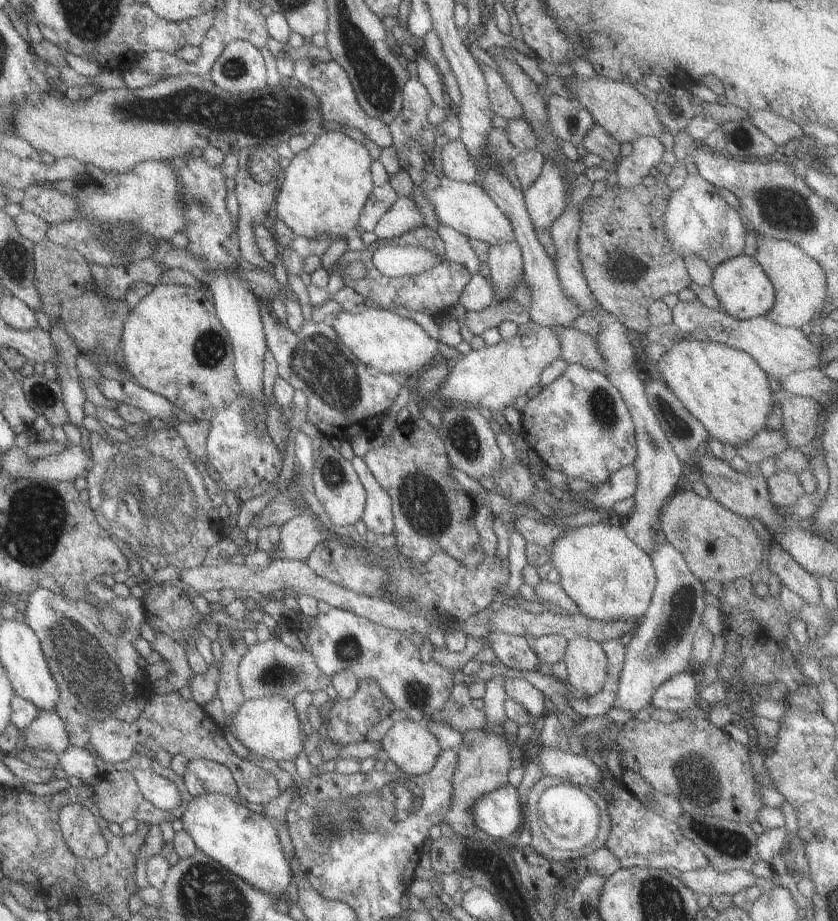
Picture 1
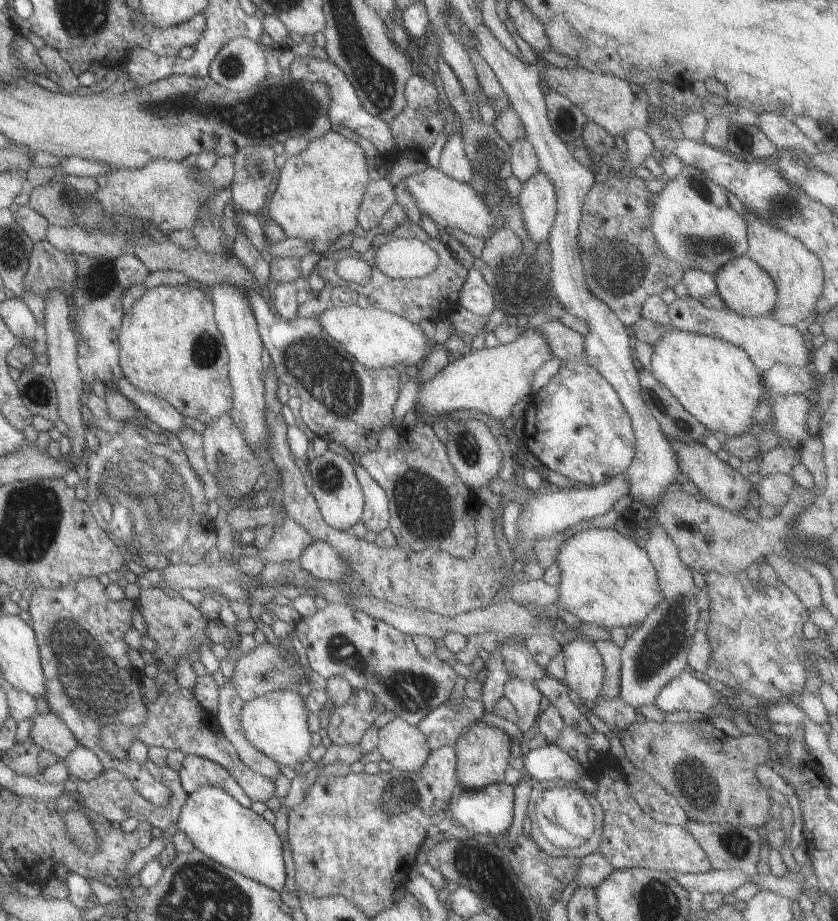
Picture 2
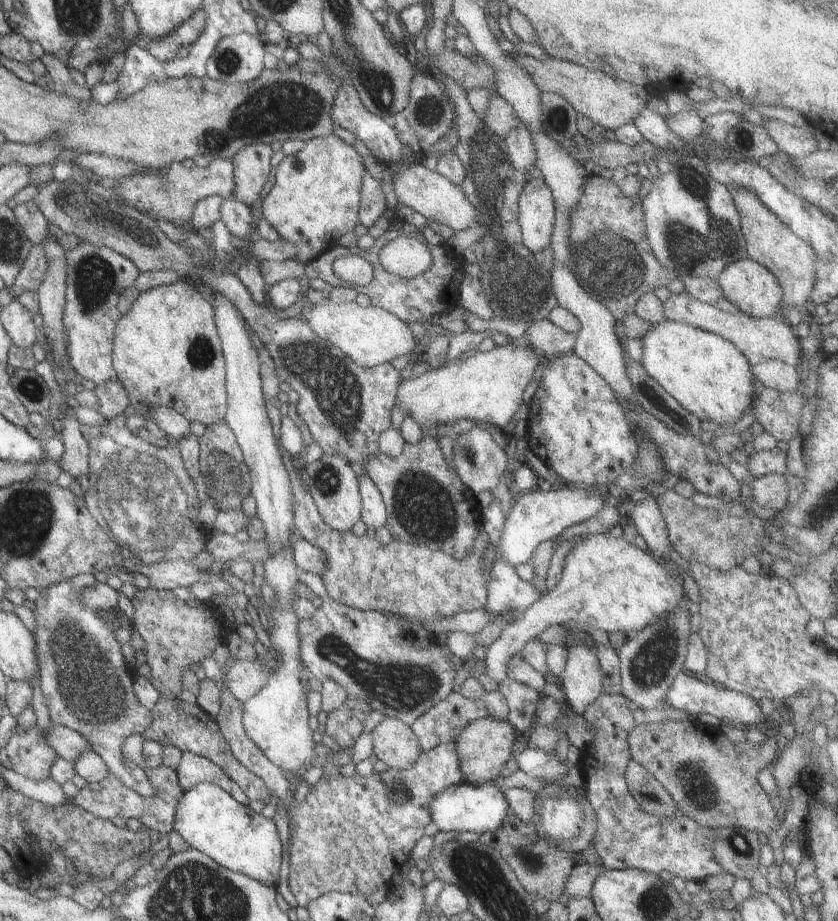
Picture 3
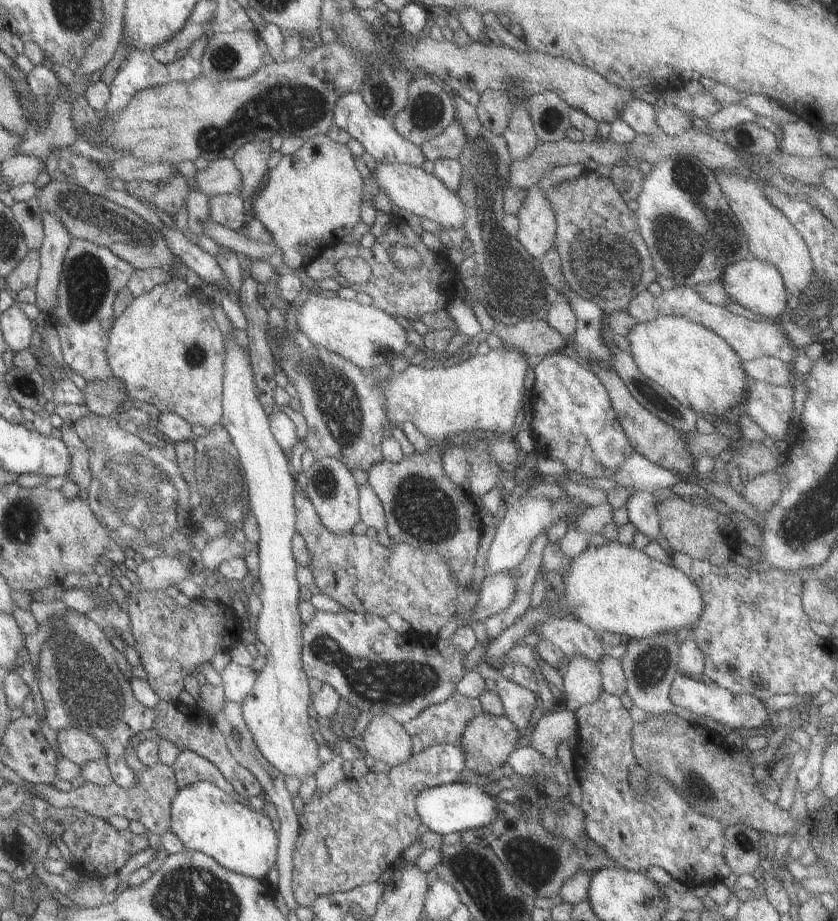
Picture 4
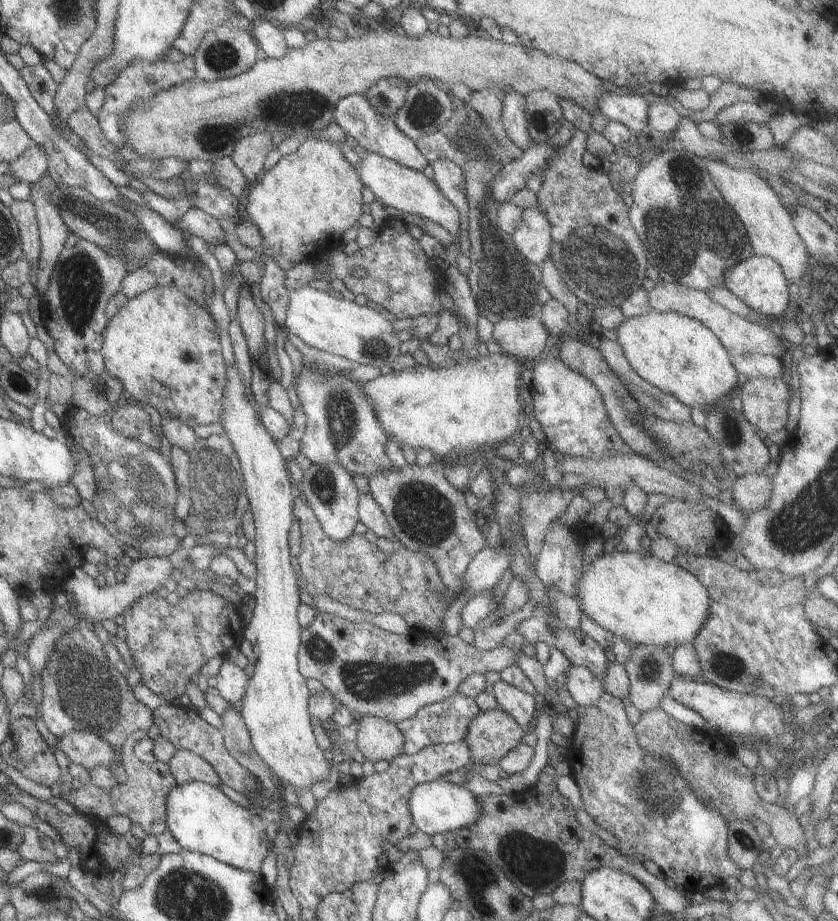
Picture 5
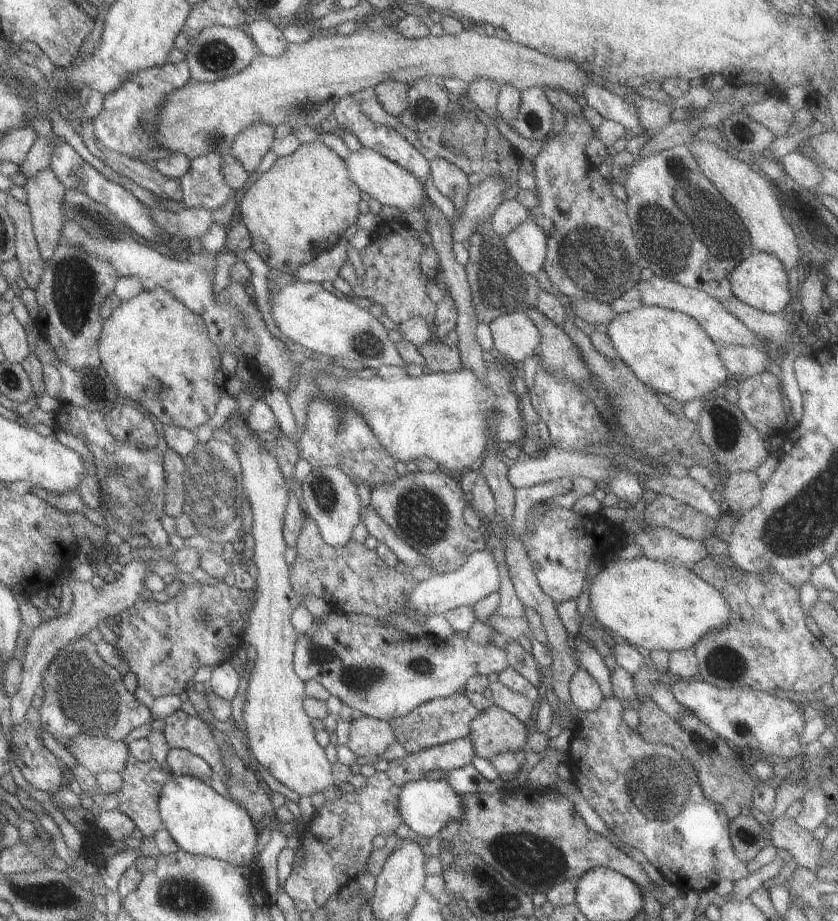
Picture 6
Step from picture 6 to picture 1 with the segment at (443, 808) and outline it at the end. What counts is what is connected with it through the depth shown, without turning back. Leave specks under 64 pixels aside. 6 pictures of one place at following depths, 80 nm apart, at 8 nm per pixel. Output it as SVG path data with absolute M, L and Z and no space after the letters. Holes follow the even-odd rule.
M510 784L485 793L478 801L474 802L474 805L470 808L470 813L476 828L482 830L485 834L495 836L496 839L504 839L517 833L520 830L519 824L525 820L516 788Z

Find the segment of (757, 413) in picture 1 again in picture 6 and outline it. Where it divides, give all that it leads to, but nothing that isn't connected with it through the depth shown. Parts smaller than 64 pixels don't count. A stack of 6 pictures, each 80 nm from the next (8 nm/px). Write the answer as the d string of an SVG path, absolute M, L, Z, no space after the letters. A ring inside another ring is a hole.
M641 305L635 310L615 313L605 324L606 336L624 366L654 393L665 394L680 403L697 398L701 400L705 393L724 388L728 370L718 357L718 346L704 333L699 323L686 314L656 306Z

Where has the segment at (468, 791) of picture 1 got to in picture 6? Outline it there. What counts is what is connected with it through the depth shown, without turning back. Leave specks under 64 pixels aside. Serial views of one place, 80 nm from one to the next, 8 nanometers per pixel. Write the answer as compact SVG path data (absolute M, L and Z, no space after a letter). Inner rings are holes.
M497 706L478 712L469 724L466 735L473 746L474 756L493 758L501 752L519 752L527 748L525 723Z

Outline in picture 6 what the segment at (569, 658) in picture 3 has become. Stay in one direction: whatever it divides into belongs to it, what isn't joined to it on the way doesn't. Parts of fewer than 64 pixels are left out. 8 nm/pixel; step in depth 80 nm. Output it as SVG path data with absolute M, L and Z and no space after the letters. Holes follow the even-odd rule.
M580 668L569 680L569 697L573 707L581 712L595 710L603 698L595 680Z

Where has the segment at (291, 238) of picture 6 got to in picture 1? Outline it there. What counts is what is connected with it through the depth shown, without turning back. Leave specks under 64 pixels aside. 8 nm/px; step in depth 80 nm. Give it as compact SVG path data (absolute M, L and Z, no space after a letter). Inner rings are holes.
M325 131L276 174L279 189L271 209L295 237L343 237L357 225L359 213L374 189L369 173L371 162L361 143L342 132Z

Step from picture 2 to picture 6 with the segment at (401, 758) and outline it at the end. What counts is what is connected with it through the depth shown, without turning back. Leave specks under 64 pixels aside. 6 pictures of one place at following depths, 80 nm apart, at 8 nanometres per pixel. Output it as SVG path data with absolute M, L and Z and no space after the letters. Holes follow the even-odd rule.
M354 714L349 721L345 746L356 756L380 758L385 748L395 741L393 730L387 721L381 721L366 715Z

